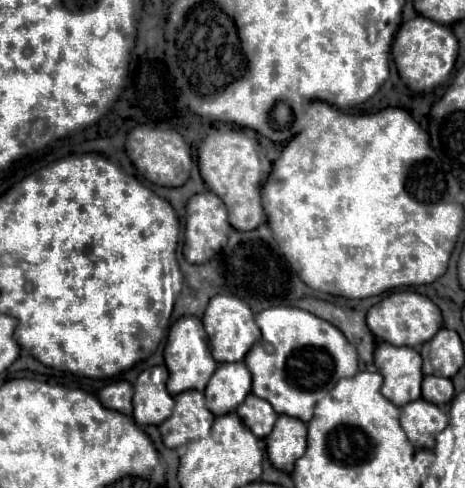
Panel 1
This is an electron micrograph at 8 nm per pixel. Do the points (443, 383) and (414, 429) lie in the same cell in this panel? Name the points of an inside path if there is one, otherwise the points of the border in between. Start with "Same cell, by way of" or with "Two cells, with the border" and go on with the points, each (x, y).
Two cells, with the border (422, 398), (425, 399), (425, 401), (430, 401), (431, 403), (438, 405), (440, 408), (445, 409)

